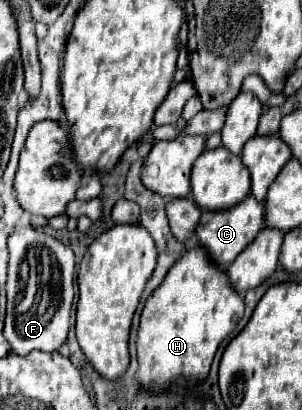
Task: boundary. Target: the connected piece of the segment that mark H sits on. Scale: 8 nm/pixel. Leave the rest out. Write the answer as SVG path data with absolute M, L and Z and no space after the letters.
M193 246L187 250L167 272L163 284L155 288L151 298L147 300L141 312L139 336L137 336L137 356L139 356L139 370L137 380L145 390L161 390L173 384L177 378L197 378L205 380L213 362L213 356L219 344L235 330L237 322L243 318L243 298L229 282L227 272L219 272L211 260L207 260L207 252L203 248Z

